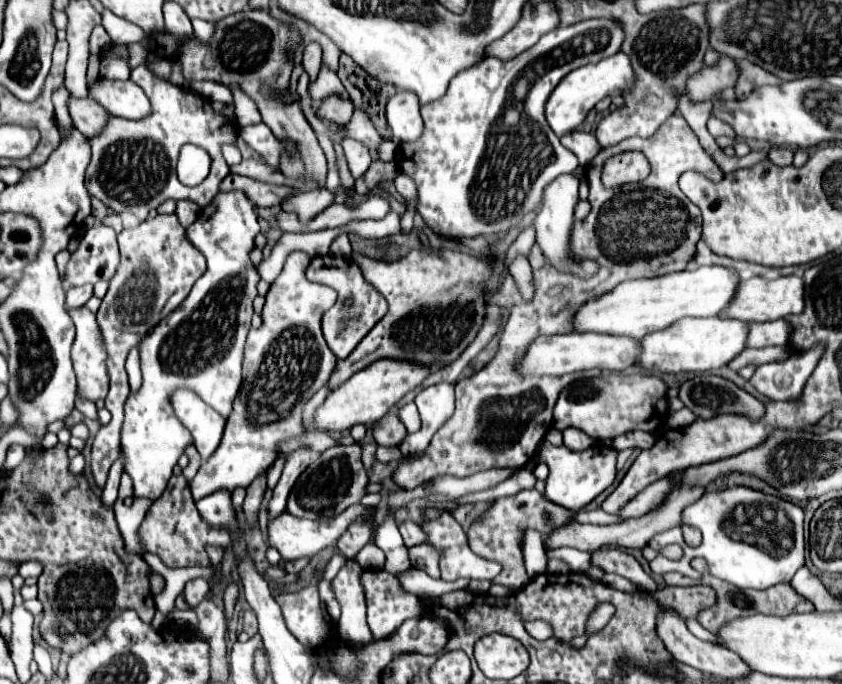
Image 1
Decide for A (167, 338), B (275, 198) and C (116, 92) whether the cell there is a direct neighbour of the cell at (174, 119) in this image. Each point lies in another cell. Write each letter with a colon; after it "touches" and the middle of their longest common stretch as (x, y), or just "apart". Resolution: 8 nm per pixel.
A: touches (211, 201)
B: touches (221, 181)
C: touches (147, 99)

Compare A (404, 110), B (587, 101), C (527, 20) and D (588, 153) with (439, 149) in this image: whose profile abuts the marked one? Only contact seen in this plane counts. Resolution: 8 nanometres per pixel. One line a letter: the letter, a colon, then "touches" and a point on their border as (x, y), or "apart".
A: touches (420, 133)
B: touches (559, 82)
C: touches (522, 51)
D: touches (570, 150)

